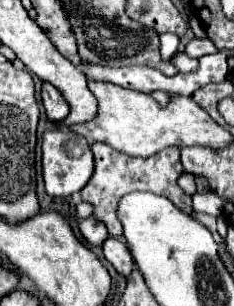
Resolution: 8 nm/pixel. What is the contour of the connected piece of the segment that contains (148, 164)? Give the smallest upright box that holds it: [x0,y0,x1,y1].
[80,143,192,237]

